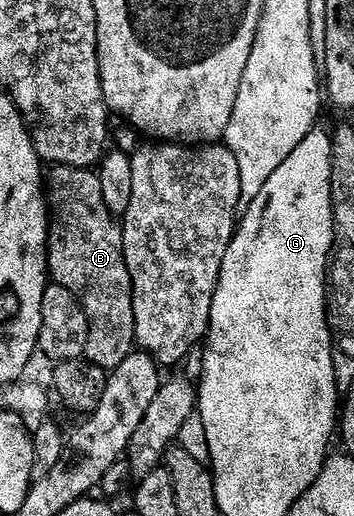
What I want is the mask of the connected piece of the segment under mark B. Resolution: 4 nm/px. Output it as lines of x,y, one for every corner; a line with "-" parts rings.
51,166
48,171
48,214
50,216
50,241
46,245
46,258
48,260
48,275
53,282
58,283
64,289
68,289
78,298
78,304
84,309
88,317
90,332
88,333
88,345
84,356
86,362
96,365
106,372
112,372
124,361
124,357
133,355
136,350
136,313
134,312
134,290
132,289
132,277
128,273
128,265
124,257
124,241
122,240
122,228
119,220
104,205
104,192
100,189
100,181
93,170
85,167
59,167

